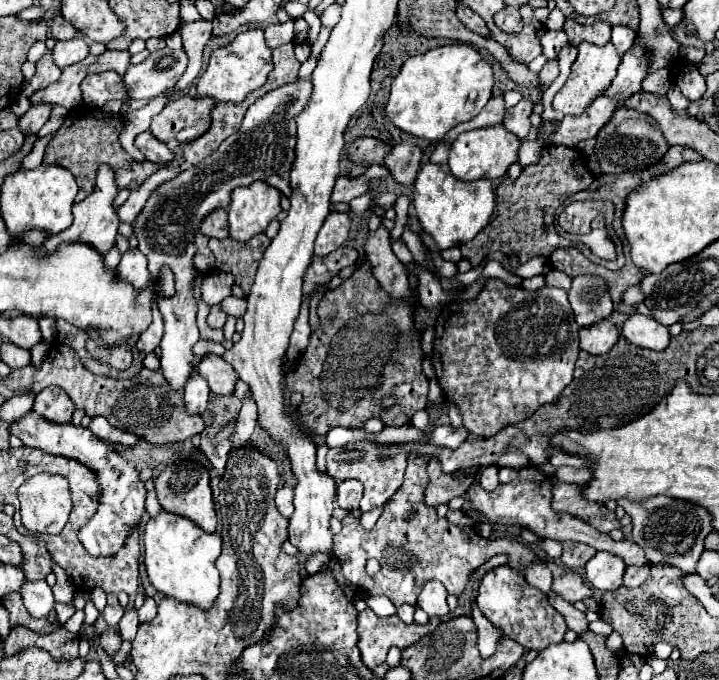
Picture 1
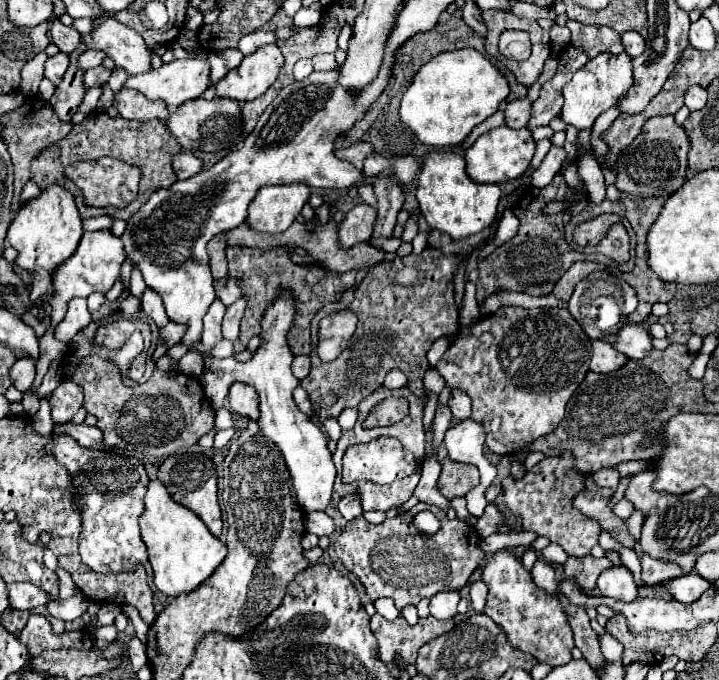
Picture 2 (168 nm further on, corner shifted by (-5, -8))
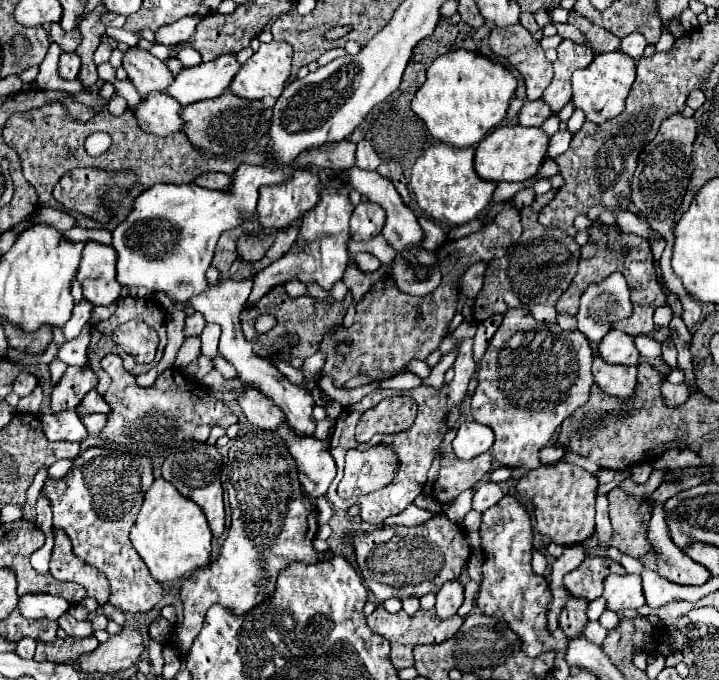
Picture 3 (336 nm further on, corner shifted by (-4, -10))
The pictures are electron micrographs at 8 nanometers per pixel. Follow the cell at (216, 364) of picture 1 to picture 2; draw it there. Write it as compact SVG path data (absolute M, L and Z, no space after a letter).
M233 383L229 389L229 405L231 411L245 415L249 419L259 419L259 399L257 391L247 383Z

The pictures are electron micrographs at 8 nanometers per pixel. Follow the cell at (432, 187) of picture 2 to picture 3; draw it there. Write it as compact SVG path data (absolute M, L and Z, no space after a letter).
M434 145L420 155L412 167L410 187L416 195L418 207L438 223L464 225L478 219L478 215L492 203L496 183L484 181L474 171L474 149L472 147L450 147Z

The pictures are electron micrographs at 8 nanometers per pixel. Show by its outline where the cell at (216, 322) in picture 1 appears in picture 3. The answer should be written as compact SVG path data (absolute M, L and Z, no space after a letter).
M334 185L324 187L320 203L304 215L300 235L292 245L292 249L284 257L280 257L278 261L274 261L272 265L268 265L266 269L254 275L254 287L252 287L252 295L248 297L248 303L256 303L256 299L268 293L272 285L286 283L292 277L298 277L302 283L316 281L324 289L330 289L338 279L342 279L342 273L350 259L350 253L346 251L346 241L350 239L348 221L350 221L352 209L354 207L350 205L346 189L336 189Z

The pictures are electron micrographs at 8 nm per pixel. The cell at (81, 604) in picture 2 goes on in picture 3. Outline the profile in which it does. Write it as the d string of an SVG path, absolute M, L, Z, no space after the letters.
M70 613L60 615L58 625L60 625L70 637L88 637L88 635L92 635L90 621L76 621Z

